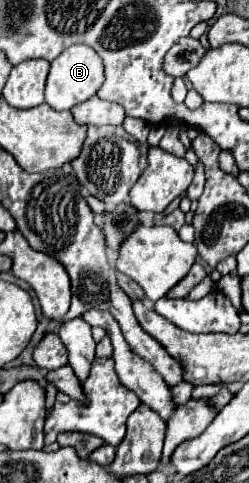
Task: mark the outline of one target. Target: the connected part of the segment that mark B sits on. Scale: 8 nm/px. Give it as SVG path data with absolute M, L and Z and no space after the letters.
M72 45L50 63L50 73L46 81L46 103L56 111L72 109L74 105L94 97L102 83L104 83L104 65L96 51L88 45Z

